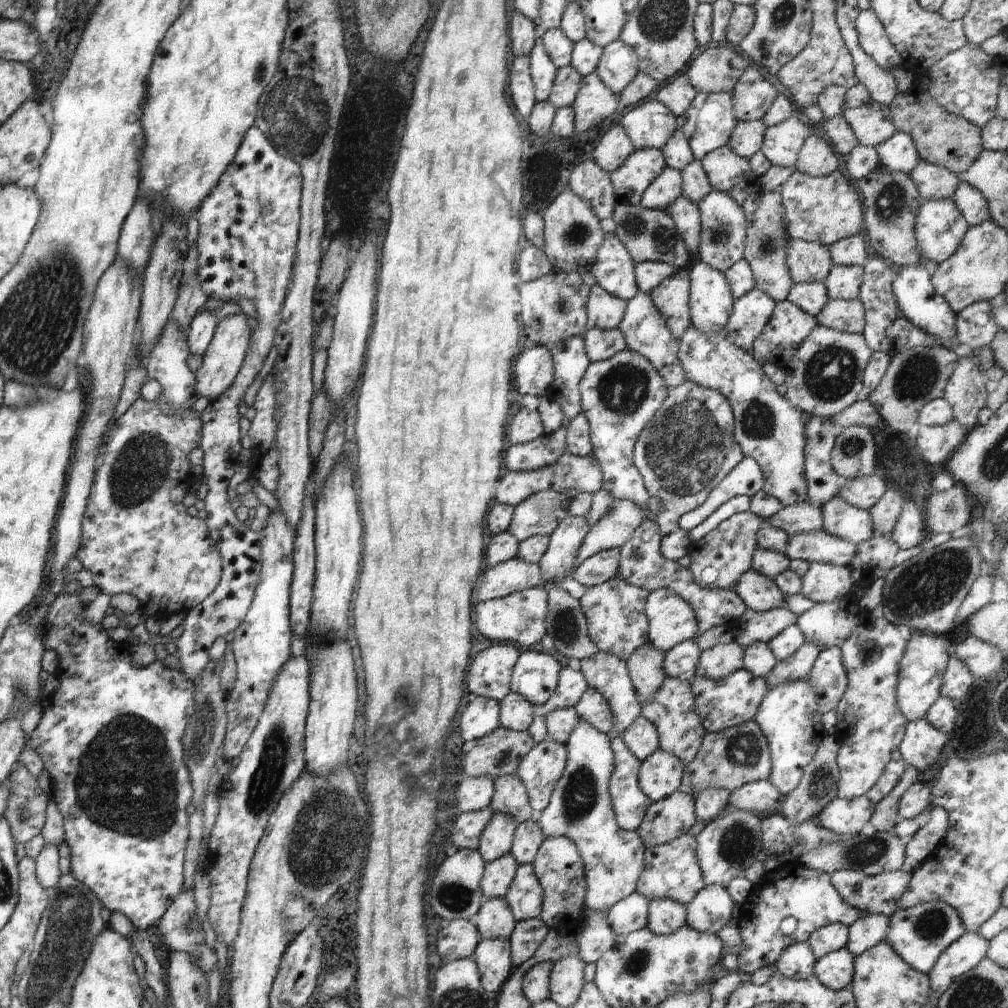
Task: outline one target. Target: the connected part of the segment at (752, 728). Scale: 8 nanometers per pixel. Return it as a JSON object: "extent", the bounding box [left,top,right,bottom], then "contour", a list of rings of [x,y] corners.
{"extent":[679,720,771,798],"contour":[[[752,720],[719,733],[707,732],[695,759],[685,766],[679,791],[694,798],[708,789],[726,789],[732,792],[754,781],[768,781],[771,768],[768,741],[756,721]]]}

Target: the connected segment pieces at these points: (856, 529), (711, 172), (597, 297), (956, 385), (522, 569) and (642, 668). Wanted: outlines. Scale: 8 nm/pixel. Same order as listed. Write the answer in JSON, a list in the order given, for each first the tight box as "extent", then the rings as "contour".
[{"extent":[820,494,872,543],"contour":[[[838,494],[820,506],[824,532],[838,538],[861,543],[872,538],[872,517],[869,511],[856,508]]]},{"extent":[700,145,762,206],"contour":[[[730,145],[710,152],[700,160],[712,191],[726,193],[740,206],[756,191],[762,190],[759,177],[749,165],[749,159],[738,156]]]},{"extent":[587,285,628,329],"contour":[[[598,285],[589,287],[587,328],[616,329],[623,319],[628,301],[606,292]]]},{"extent":[945,357,988,428],"contour":[[[962,357],[945,386],[945,399],[952,407],[954,418],[965,428],[977,424],[978,411],[986,407],[988,378],[978,369],[978,363]]]},{"extent":[476,557,559,602],"contour":[[[516,557],[484,572],[476,598],[486,602],[534,587],[543,588],[548,592],[551,588],[558,587],[559,582],[545,581],[537,564]]]},{"extent":[626,642,665,706],"contour":[[[650,642],[638,647],[626,661],[638,702],[641,706],[654,698],[665,679],[663,660],[665,652]]]}]

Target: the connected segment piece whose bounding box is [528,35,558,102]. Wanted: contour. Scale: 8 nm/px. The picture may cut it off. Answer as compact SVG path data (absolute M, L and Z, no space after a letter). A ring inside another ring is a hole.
M540 35L535 40L533 49L529 52L529 67L535 88L537 102L546 101L554 86L554 79L558 68L554 66L546 54Z

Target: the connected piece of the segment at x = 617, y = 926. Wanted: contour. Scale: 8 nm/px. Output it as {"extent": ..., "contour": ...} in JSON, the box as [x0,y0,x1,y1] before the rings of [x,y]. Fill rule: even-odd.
{"extent":[607,893,649,935],"contour":[[[632,893],[618,901],[608,912],[607,921],[617,935],[627,935],[647,926],[649,900],[640,893]]]}

